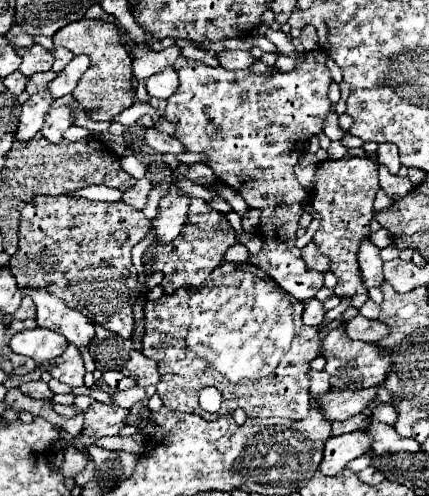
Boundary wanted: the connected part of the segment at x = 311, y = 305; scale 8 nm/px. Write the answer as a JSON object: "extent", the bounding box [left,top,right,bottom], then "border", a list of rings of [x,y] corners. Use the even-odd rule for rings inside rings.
{"extent":[302,300,324,326],"border":[[[310,300],[306,302],[306,310],[302,314],[302,322],[306,322],[308,326],[318,326],[324,320],[324,308],[318,300]]]}

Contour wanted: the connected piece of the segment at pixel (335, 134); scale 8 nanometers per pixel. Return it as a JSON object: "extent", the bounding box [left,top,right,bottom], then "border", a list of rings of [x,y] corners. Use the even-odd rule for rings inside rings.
{"extent":[324,106,348,140],"border":[[[332,106],[332,110],[330,110],[330,114],[328,114],[328,118],[326,118],[326,126],[324,126],[324,134],[330,138],[330,140],[342,140],[348,132],[346,130],[342,130],[340,128],[340,124],[338,124],[338,114],[336,114],[336,110],[334,110],[334,106]]]}

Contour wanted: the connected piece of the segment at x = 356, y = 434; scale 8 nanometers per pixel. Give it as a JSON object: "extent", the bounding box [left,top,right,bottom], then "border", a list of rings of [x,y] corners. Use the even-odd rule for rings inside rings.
{"extent":[320,430,372,476],"border":[[[354,430],[348,434],[332,436],[324,446],[320,472],[326,476],[334,476],[340,470],[344,470],[346,464],[356,456],[370,452],[370,448],[372,448],[372,434],[368,430]]]}

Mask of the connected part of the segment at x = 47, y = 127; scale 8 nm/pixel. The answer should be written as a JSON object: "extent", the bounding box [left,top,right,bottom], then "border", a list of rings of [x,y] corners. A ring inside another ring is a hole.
{"extent":[42,106,74,144],"border":[[[68,106],[62,108],[54,108],[50,110],[50,114],[46,116],[44,128],[42,128],[42,136],[46,136],[50,142],[58,144],[64,140],[64,132],[74,124],[74,114]]]}

